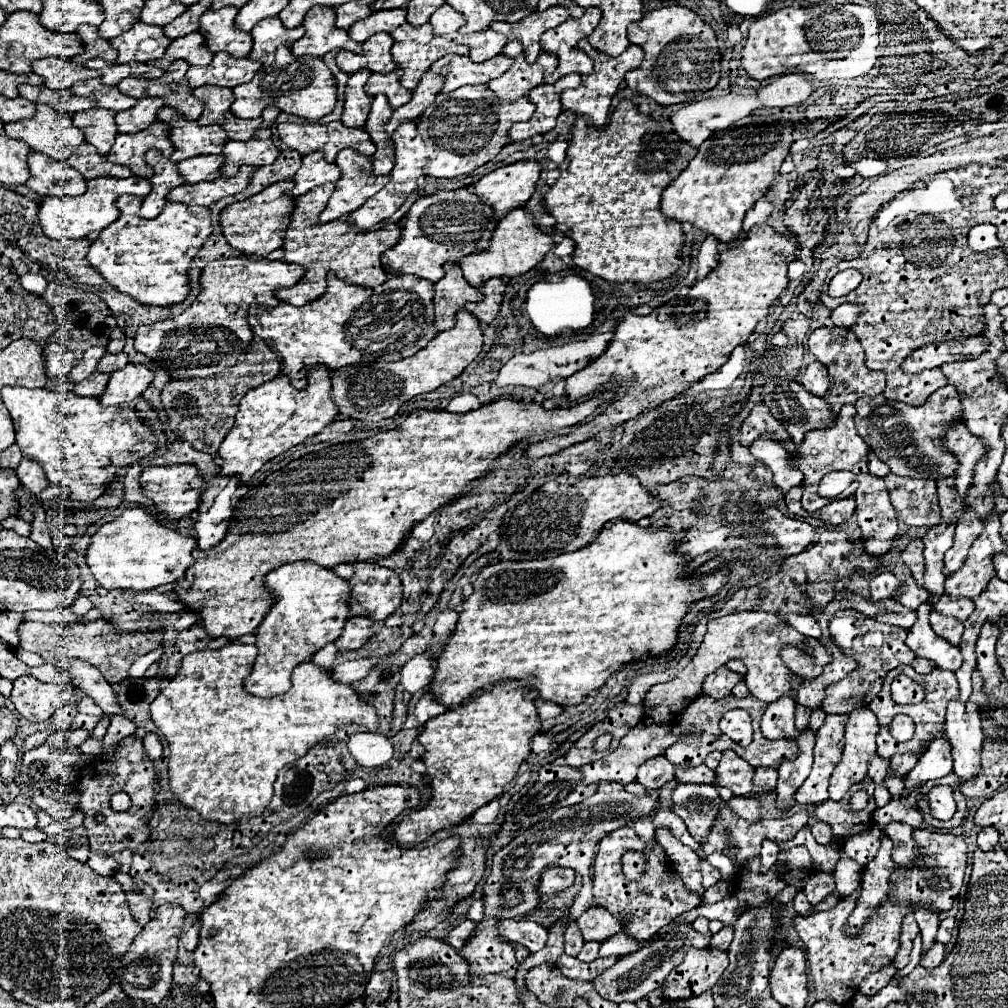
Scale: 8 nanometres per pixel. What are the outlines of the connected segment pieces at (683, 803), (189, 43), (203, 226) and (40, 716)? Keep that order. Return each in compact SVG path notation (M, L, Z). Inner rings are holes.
M678 784L672 790L670 800L672 812L684 820L690 836L696 842L706 840L714 814L718 812L718 806L722 806L718 790L706 784Z
M192 32L188 36L172 40L172 44L168 46L168 50L164 54L164 58L168 62L182 58L188 64L198 64L198 66L206 66L212 60L212 56L214 54L210 50L206 50L206 42L200 32Z
M122 196L118 200L118 208L122 210L120 218L100 232L86 258L116 290L142 304L170 306L184 302L190 292L190 280L184 272L190 270L196 252L212 234L210 208L168 202L158 218L146 220L138 216L140 206L142 198Z
M34 676L14 680L12 704L28 722L44 722L60 708L60 686L44 684Z

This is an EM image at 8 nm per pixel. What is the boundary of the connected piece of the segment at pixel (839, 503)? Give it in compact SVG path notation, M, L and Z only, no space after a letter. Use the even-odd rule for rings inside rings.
M850 496L850 498L844 498L844 500L832 500L830 504L826 504L824 508L816 510L816 512L810 514L810 516L820 518L820 520L824 520L824 522L830 522L830 524L838 526L838 524L846 522L846 520L854 514L854 508L856 508L856 502L854 502L854 498Z

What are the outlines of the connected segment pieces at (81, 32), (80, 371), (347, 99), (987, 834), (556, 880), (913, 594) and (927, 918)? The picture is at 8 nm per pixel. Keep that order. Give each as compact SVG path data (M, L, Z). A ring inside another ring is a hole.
M82 24L76 34L84 40L84 46L86 46L86 52L80 54L80 56L74 56L72 60L78 62L78 64L84 64L86 60L90 58L102 58L102 60L108 60L108 62L114 62L116 56L118 56L118 50L114 50L110 46L108 40L104 40L100 34L98 34L98 28L96 26L88 26L88 24Z
M92 346L92 348L88 348L86 354L82 356L82 360L76 362L76 366L72 368L70 378L64 378L64 380L52 378L50 382L56 382L56 384L64 384L66 380L70 380L70 382L82 382L86 376L90 376L96 370L96 366L98 366L98 362L100 362L100 358L104 354L106 354L106 346Z
M358 70L350 76L344 92L344 114L342 122L350 128L362 128L368 120L372 96L364 92L364 84L372 72L370 70Z
M982 828L978 832L978 846L982 850L990 850L992 846L1000 844L1000 832L996 828Z
M546 868L542 872L542 880L540 880L540 894L548 896L548 894L556 894L562 892L566 888L570 888L574 884L576 872L570 868Z
M908 576L908 578L900 584L896 600L898 600L900 604L904 604L906 608L916 610L922 602L926 602L926 600L928 600L928 592L926 592L924 588L918 588L918 586L916 586L916 582L912 580L912 576Z
M918 908L914 916L916 916L916 922L918 922L920 932L922 932L922 950L928 952L932 948L932 942L936 942L940 914L934 914L930 908Z

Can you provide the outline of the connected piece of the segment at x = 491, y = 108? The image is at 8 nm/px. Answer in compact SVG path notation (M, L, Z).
M488 84L462 86L450 94L438 94L434 104L416 122L418 132L424 134L422 140L426 140L434 150L430 152L430 160L424 166L424 174L436 178L456 178L460 174L470 174L482 164L494 160L494 156L510 142L510 126L528 120L534 110L536 106L530 104L528 98L498 102Z

